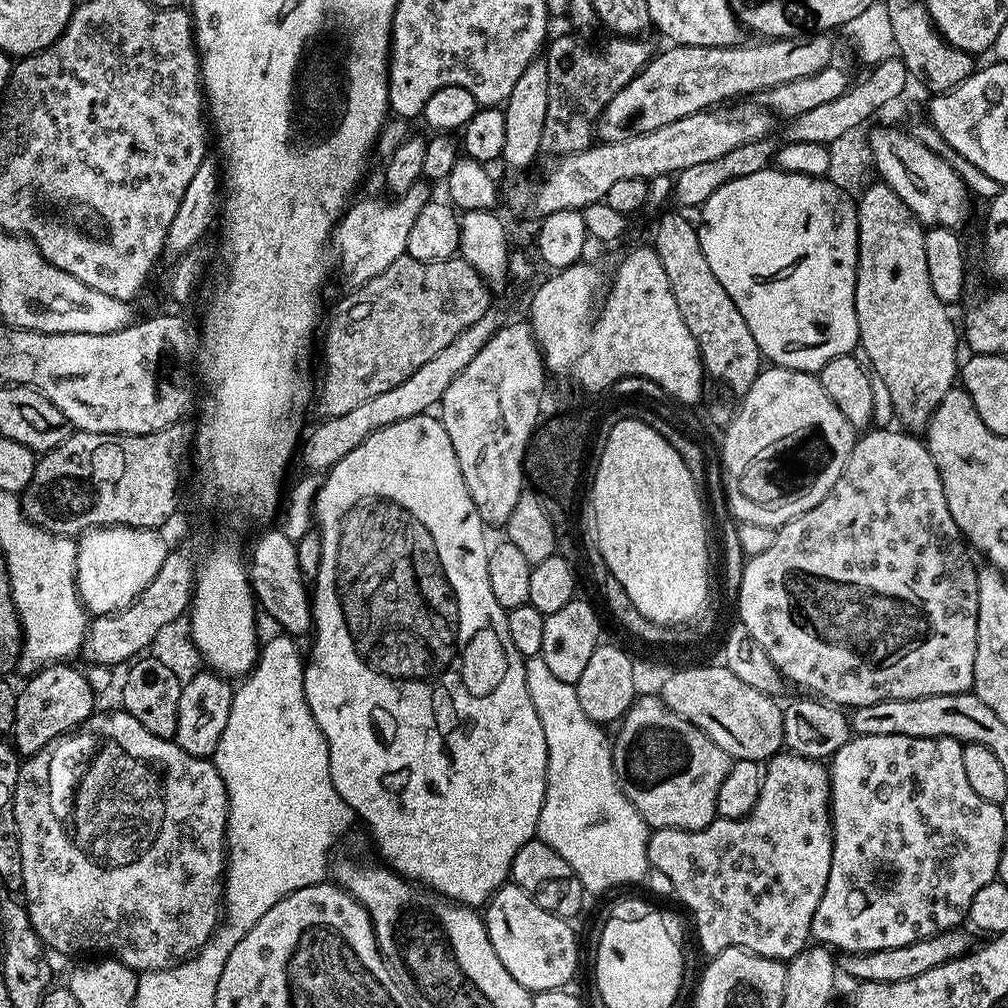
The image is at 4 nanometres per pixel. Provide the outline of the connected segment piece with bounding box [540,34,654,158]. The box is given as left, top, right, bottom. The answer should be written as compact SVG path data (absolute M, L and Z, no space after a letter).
M568 34L557 36L546 48L548 105L540 146L545 153L549 152L552 158L569 156L593 147L596 121L603 114L604 107L643 68L647 68L654 55L654 48L651 48L644 38L612 38L601 52L591 52L571 38Z

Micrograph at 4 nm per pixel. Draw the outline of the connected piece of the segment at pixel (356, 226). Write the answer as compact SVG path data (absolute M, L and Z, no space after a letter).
M419 182L392 200L360 200L351 205L336 225L331 247L336 247L336 260L340 263L340 276L349 289L361 288L372 278L378 278L382 270L398 262L407 253L406 241L410 238L410 226L414 218L430 199L429 185Z

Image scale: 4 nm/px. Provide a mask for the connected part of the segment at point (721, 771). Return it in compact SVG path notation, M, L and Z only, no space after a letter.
M659 695L643 696L632 701L612 740L612 765L622 794L630 798L634 810L642 814L649 829L702 830L711 820L717 819L718 790L726 779L733 757L728 756L726 750L722 750L722 746L715 744L705 732L698 730L698 726L674 714L674 710L670 710Z

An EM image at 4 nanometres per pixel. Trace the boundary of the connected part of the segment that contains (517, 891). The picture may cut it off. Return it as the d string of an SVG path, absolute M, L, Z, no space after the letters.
M511 882L504 883L495 892L483 909L482 919L498 962L510 970L514 982L533 994L571 985L580 952L569 921L542 910L526 890Z

